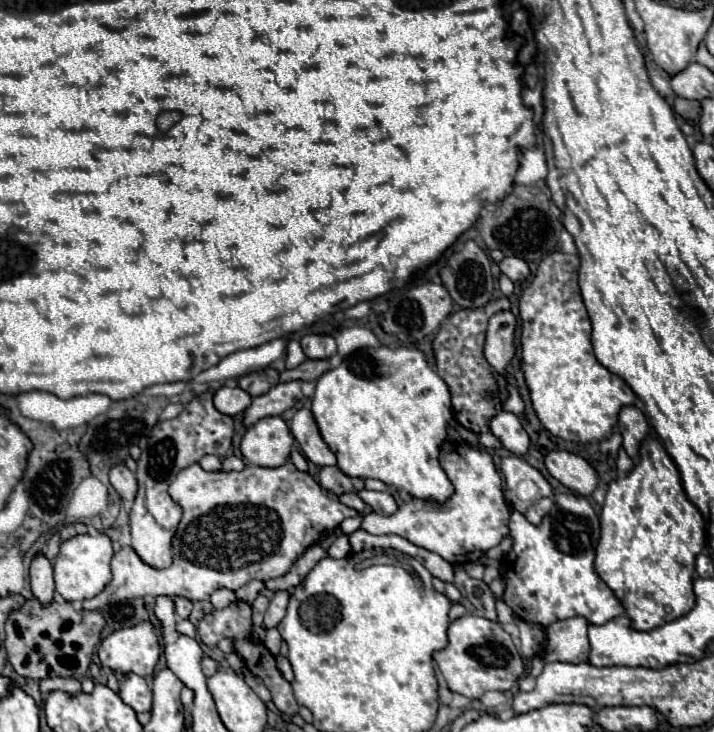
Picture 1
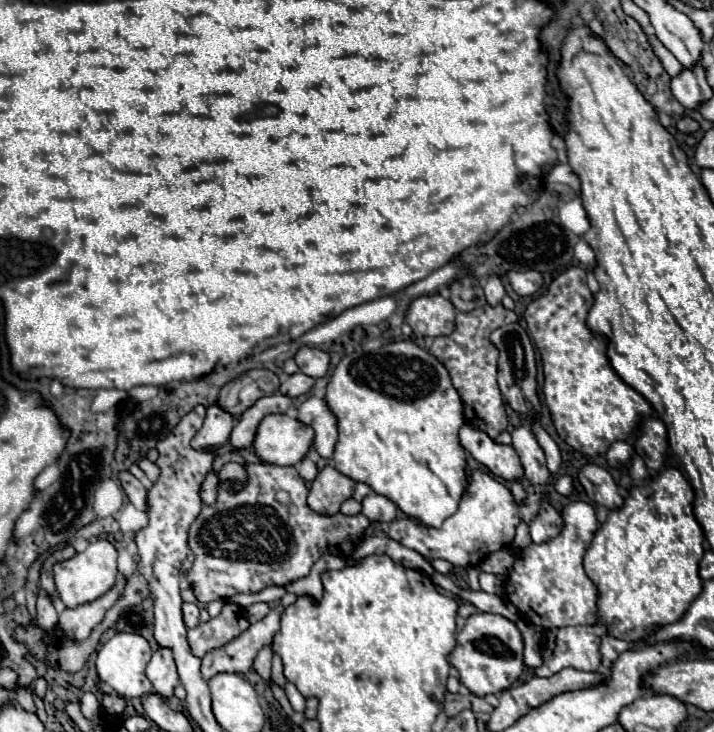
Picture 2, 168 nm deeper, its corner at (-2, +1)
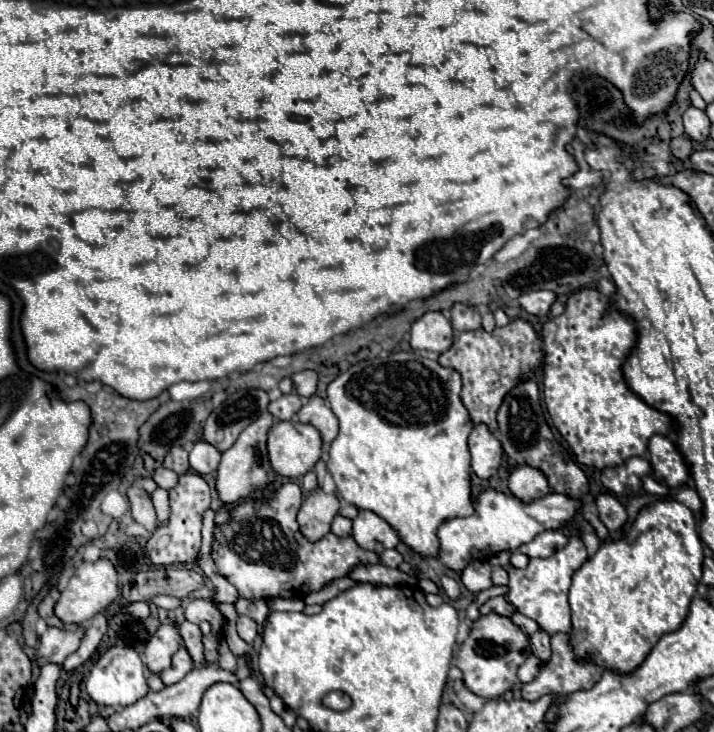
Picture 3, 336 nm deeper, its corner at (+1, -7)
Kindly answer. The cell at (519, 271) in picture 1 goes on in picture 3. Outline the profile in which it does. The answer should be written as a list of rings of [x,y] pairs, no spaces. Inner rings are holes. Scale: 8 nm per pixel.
[[[544,289],[528,291],[518,297],[522,309],[526,309],[530,315],[538,315],[538,317],[548,315],[548,309],[554,303],[554,299],[556,299],[556,295],[552,291],[544,291]]]

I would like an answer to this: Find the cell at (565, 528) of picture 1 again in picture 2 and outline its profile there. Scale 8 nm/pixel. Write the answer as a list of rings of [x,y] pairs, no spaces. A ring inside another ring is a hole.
[[[575,501],[563,509],[563,531],[543,543],[521,549],[515,557],[513,569],[505,581],[505,597],[517,607],[519,615],[543,629],[565,627],[565,625],[593,625],[597,589],[593,581],[583,573],[583,555],[595,537],[599,523],[595,511],[585,501]]]

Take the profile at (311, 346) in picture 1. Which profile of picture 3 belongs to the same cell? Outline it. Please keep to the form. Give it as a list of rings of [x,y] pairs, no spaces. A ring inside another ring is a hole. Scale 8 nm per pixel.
[[[300,371],[300,373],[294,373],[292,375],[292,381],[294,381],[294,391],[302,397],[312,397],[316,393],[316,383],[318,383],[318,375],[316,371]]]

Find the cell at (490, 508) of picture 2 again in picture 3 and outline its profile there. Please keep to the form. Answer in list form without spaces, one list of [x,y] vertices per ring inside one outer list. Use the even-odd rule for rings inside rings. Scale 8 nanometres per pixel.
[[[484,489],[474,503],[474,515],[464,519],[450,519],[440,525],[438,561],[444,567],[460,573],[474,559],[490,561],[500,551],[510,551],[510,549],[514,551],[520,545],[532,541],[542,531],[560,529],[564,523],[574,519],[574,513],[578,507],[580,507],[578,501],[568,499],[566,495],[560,495],[560,493],[550,493],[546,497],[526,503],[514,495],[508,497],[496,489]]]

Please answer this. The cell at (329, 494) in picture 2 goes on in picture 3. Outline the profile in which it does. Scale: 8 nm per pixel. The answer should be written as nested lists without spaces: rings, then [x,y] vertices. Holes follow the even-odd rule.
[[[316,487],[298,511],[302,535],[310,541],[318,541],[320,537],[324,537],[330,531],[330,523],[338,515],[338,509],[340,497],[336,493],[324,493],[320,487]]]

